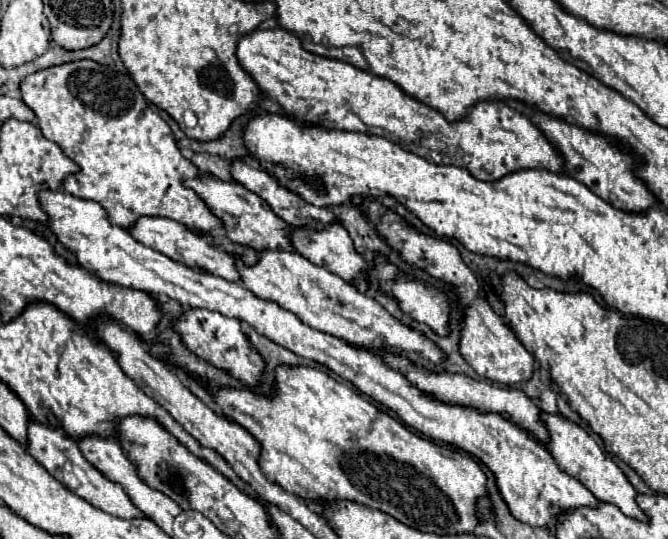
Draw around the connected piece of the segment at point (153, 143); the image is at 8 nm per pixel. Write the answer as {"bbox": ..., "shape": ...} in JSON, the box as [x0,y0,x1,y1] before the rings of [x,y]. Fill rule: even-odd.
{"bbox":[20,60,222,232],"shape":[[[78,60],[50,66],[28,76],[20,84],[20,90],[22,100],[34,110],[42,134],[56,142],[62,152],[82,168],[78,174],[70,174],[64,180],[64,190],[82,200],[98,202],[108,212],[108,220],[114,226],[132,228],[142,216],[164,216],[204,232],[222,228],[222,220],[212,214],[206,202],[194,190],[184,186],[184,180],[200,176],[198,168],[182,156],[170,126],[150,110],[144,94],[128,74],[120,74],[92,60]]]}

